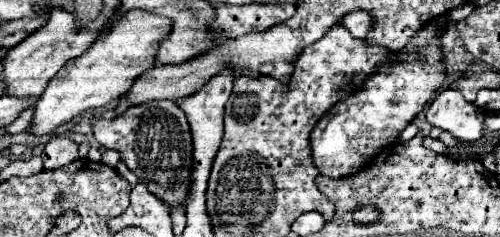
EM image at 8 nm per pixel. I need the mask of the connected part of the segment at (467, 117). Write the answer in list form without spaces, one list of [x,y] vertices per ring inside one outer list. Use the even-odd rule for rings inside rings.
[[[444,88],[426,110],[426,120],[432,126],[454,134],[462,142],[474,142],[482,138],[484,116],[484,112],[476,110],[476,106],[466,102],[462,94],[452,88]]]

